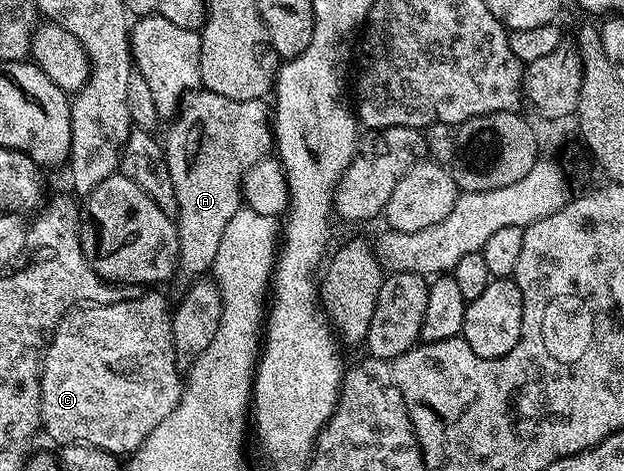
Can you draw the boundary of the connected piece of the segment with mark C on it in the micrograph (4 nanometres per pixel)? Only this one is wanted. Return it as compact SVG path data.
M146 290L143 292L146 292L143 296L141 293L135 295L132 300L117 300L114 304L92 304L75 307L67 312L63 316L62 321L59 322L58 328L55 330L49 344L47 344L44 353L46 369L41 369L40 372L42 378L41 427L44 429L44 432L47 432L55 440L55 445L87 444L93 448L102 448L105 452L129 454L141 446L144 438L148 438L148 434L152 434L152 430L156 430L156 426L160 426L160 422L164 422L164 418L168 418L168 414L172 414L172 410L176 410L176 406L182 397L184 376L179 369L176 362L176 354L174 353L174 339L172 338L172 326L170 325L172 304L169 304L158 293L158 290Z

